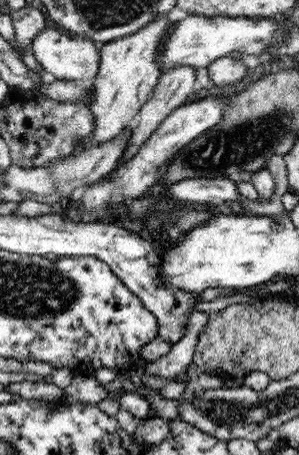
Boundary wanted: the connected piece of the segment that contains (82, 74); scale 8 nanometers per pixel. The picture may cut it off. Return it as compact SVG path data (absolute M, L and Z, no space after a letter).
M47 27L33 39L30 47L37 63L42 66L49 78L59 81L87 81L93 79L99 69L99 52L95 41L83 39L81 36L69 37L60 30Z

